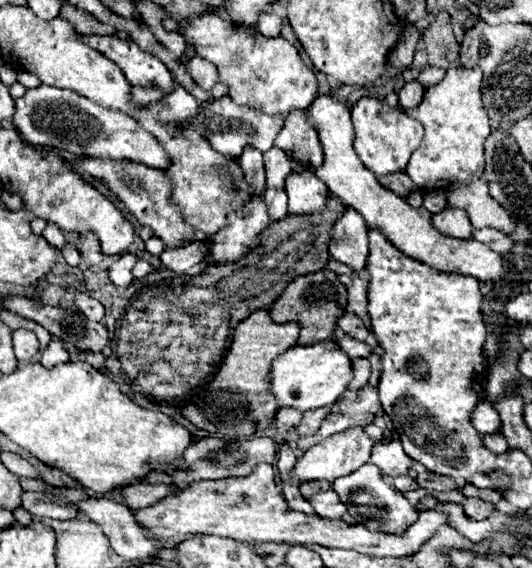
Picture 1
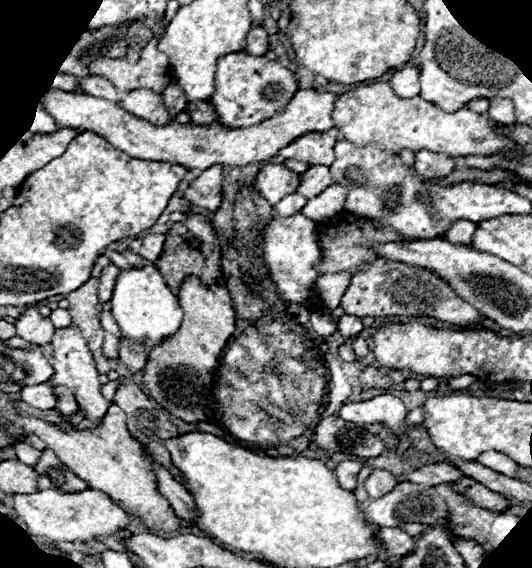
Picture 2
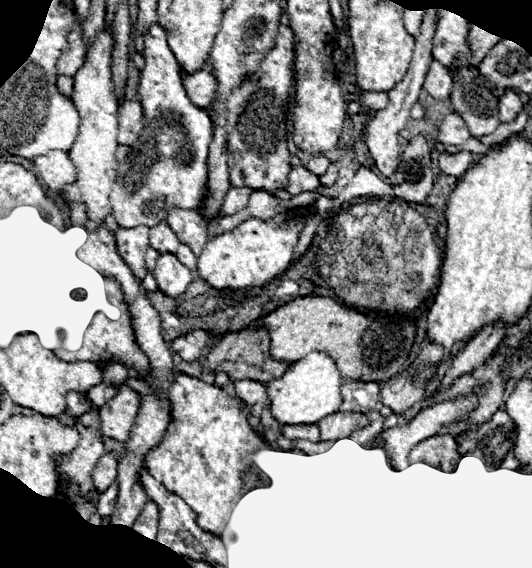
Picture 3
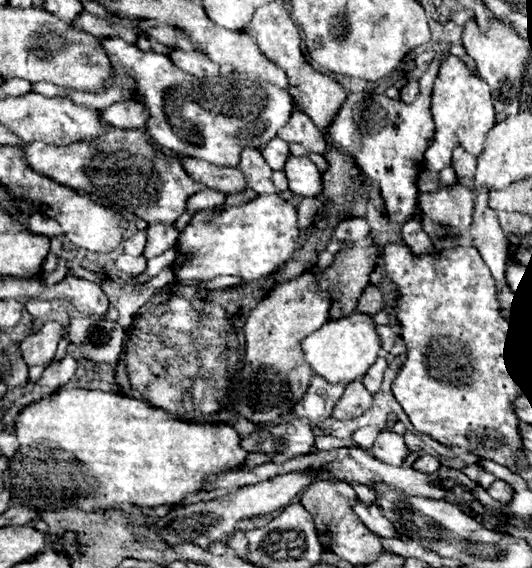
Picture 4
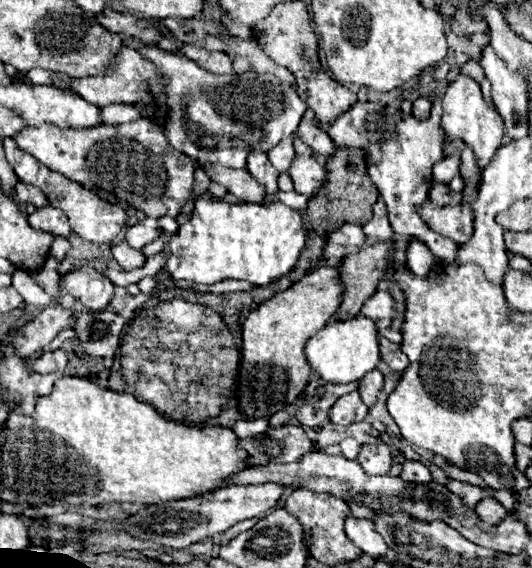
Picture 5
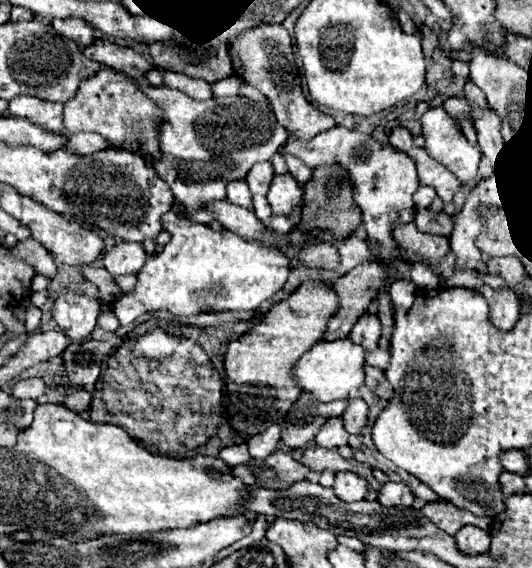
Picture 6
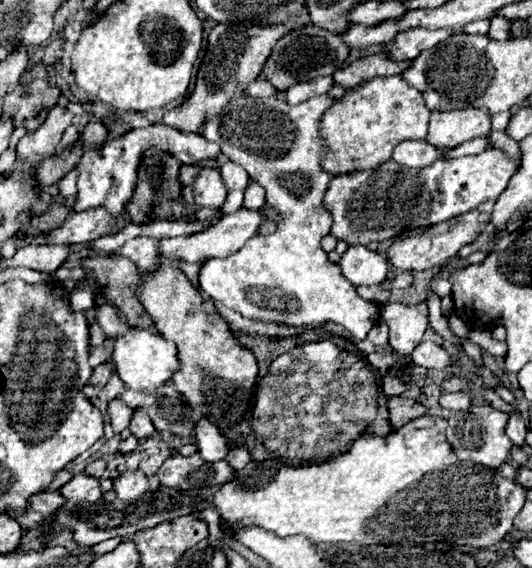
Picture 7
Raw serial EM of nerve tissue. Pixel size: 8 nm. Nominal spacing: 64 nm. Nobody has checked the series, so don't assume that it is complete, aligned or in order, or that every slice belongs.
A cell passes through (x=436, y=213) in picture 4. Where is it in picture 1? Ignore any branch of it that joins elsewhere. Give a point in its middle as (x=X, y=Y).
(x=456, y=224)

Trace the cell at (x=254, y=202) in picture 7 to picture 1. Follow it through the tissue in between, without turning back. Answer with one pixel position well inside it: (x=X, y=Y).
(x=251, y=162)

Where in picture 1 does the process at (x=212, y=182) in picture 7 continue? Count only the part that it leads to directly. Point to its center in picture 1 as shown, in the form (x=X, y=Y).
(x=307, y=194)

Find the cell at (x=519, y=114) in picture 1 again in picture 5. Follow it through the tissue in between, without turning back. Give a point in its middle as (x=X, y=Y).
(x=510, y=94)

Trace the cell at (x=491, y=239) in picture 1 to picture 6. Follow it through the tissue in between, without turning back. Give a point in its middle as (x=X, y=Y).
(x=511, y=269)

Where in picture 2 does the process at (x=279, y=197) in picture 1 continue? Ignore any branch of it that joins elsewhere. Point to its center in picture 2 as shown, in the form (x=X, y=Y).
(x=291, y=203)

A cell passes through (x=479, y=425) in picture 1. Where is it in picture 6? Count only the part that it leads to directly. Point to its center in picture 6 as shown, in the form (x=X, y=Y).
(x=518, y=462)

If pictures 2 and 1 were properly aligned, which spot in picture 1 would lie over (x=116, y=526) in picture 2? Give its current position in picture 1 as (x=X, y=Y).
(x=191, y=552)

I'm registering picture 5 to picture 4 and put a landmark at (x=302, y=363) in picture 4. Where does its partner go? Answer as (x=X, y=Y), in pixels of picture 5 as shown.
(x=296, y=368)

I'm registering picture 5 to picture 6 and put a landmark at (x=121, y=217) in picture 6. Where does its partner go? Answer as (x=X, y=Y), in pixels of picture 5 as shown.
(x=141, y=190)

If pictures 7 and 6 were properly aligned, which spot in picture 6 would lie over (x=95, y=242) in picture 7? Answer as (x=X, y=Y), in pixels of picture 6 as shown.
(x=393, y=248)

